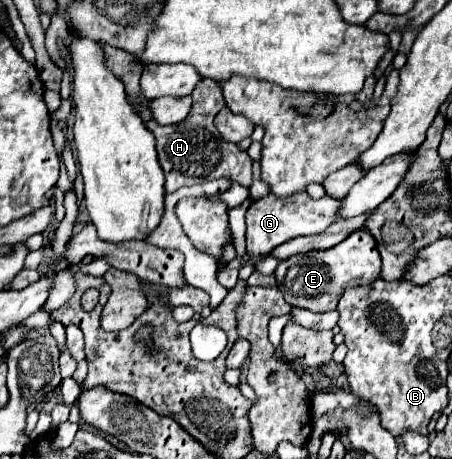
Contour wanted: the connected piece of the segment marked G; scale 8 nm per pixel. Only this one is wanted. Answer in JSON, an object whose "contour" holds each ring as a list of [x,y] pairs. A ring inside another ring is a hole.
{"contour":[[[304,191],[288,195],[284,199],[270,193],[264,199],[252,201],[250,213],[246,213],[246,253],[252,257],[270,255],[270,251],[274,247],[282,245],[288,239],[322,233],[326,227],[330,227],[336,221],[334,213],[338,211],[338,205],[340,205],[340,199],[330,199],[330,197],[312,199]],[[286,205],[288,205],[288,209],[286,209]]]}

